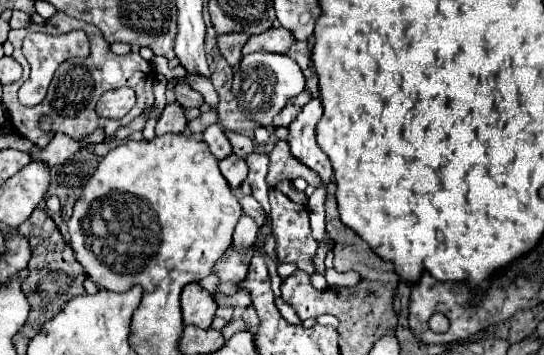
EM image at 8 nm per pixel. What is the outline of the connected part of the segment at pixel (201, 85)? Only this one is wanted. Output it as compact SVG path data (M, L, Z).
M186 73L186 79L195 91L199 91L203 97L205 97L205 101L209 101L209 105L215 109L217 107L217 101L219 101L219 97L217 97L217 93L215 93L215 89L211 87L211 81L207 79L207 77L201 75L194 75L190 73Z

